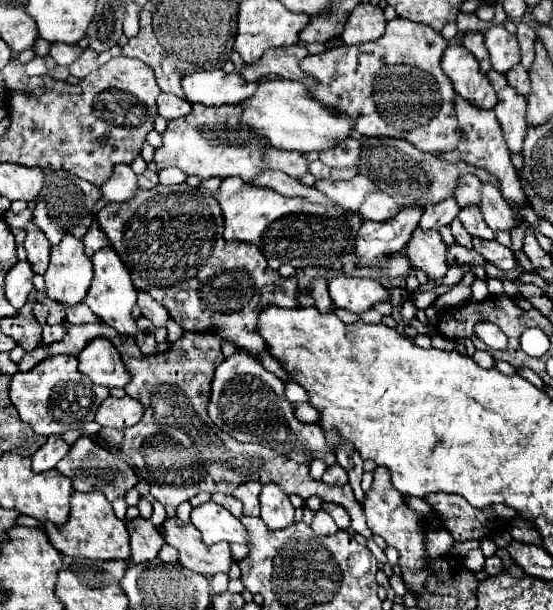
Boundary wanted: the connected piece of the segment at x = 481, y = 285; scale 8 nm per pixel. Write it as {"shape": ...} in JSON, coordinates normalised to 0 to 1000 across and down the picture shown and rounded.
{"shape":[[[859,457],[855,467],[852,467],[852,487],[848,487],[848,493],[830,497],[830,500],[823,500],[823,503],[841,503],[841,500],[848,500],[848,497],[866,497],[866,493],[873,493],[881,484],[884,484],[884,477],[881,477],[877,461],[873,461],[873,457]]]}

